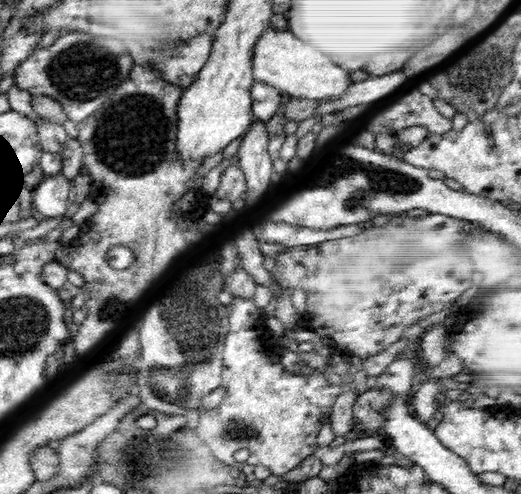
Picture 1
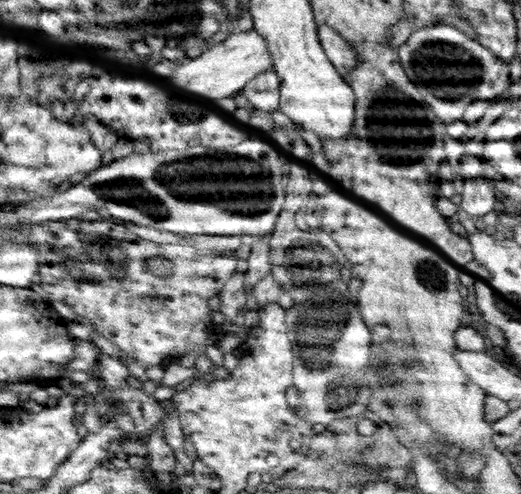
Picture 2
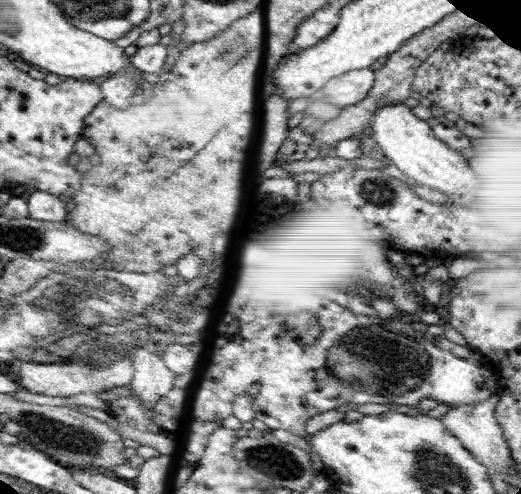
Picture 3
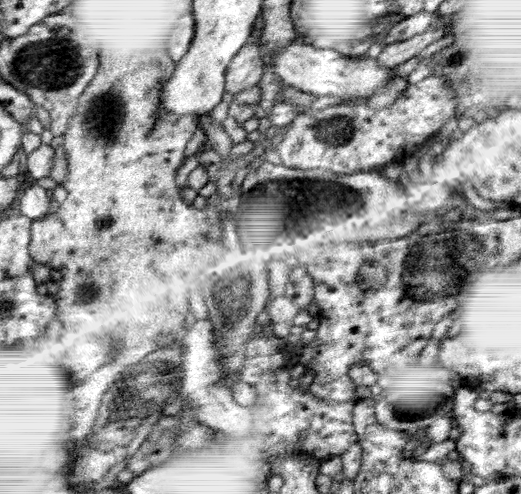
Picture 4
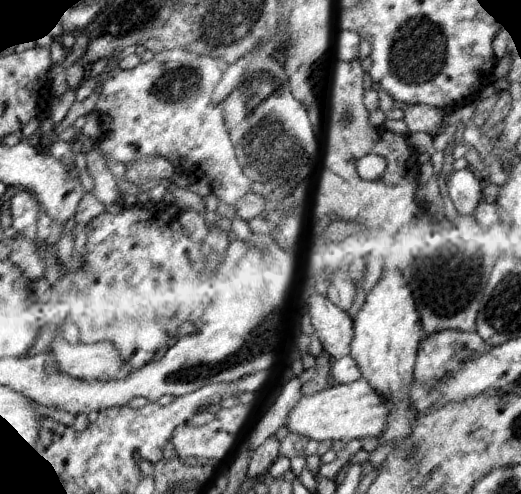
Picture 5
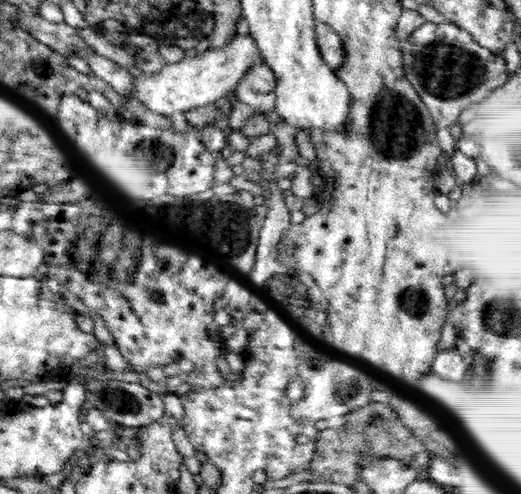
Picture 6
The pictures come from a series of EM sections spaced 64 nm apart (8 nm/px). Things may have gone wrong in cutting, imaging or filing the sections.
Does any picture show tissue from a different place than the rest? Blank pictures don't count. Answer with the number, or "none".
none

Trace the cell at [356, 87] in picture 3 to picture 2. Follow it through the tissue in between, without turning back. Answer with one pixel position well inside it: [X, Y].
[263, 92]

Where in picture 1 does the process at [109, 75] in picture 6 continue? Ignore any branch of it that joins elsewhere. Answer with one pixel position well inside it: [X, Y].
[375, 89]

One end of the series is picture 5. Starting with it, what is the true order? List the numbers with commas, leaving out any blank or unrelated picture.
5, 1, 2, 6, 4, 3

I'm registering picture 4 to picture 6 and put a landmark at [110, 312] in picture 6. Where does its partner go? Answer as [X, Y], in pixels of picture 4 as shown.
[429, 321]

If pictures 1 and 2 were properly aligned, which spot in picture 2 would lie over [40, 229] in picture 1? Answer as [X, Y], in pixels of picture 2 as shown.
[488, 225]

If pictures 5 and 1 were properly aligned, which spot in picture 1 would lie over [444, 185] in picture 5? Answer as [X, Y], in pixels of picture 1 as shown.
[67, 204]

